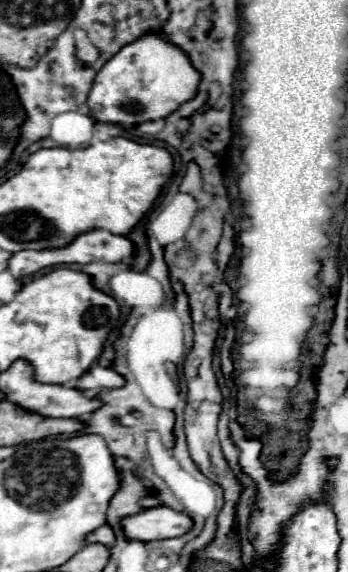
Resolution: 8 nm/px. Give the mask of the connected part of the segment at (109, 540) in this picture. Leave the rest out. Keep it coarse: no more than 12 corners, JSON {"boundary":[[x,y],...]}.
{"boundary":[[108,525],[86,535],[86,543],[114,543],[114,531]]}

